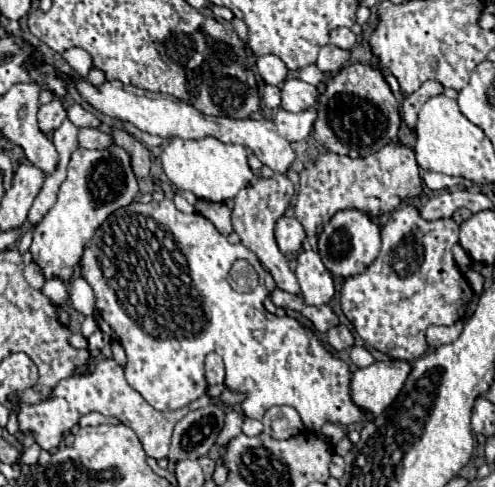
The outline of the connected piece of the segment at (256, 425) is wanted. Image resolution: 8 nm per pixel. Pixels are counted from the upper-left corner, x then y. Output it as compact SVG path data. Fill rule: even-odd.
M245 419L245 423L243 423L243 433L247 435L247 437L255 437L255 435L259 435L263 431L263 423L261 421L257 421L257 419Z

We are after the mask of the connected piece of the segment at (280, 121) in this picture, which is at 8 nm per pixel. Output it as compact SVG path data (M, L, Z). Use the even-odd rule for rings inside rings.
M277 109L273 121L279 129L279 135L293 143L293 141L303 141L305 137L309 137L315 119L317 119L317 113L313 113L313 111L289 113L285 109Z

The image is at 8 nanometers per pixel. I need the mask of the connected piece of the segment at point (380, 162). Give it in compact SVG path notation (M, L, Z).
M389 143L381 151L363 159L351 159L327 151L319 155L313 167L301 171L301 185L295 199L295 217L303 225L307 237L315 237L341 209L355 207L375 217L393 211L403 199L421 195L421 191L423 183L419 177L419 167L415 153L409 147Z

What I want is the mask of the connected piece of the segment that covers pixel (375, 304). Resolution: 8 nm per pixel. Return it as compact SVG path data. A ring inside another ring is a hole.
M407 203L389 215L389 221L381 229L381 241L383 245L379 257L363 273L347 277L341 285L341 309L367 347L393 359L413 361L429 349L425 329L429 325L453 325L465 315L473 299L473 289L459 271L451 253L451 247L459 241L459 225L451 217L427 221L421 217L417 207Z

